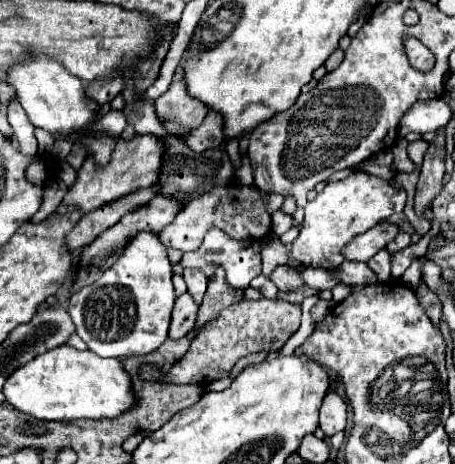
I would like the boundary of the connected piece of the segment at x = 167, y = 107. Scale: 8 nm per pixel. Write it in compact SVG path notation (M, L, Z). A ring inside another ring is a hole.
M176 72L166 94L162 94L158 100L154 100L158 118L162 118L162 122L164 122L164 118L168 118L166 130L174 132L174 134L184 134L186 128L188 130L198 128L202 124L202 120L206 118L206 114L210 112L204 102L200 102L188 94L188 88L184 82L186 80Z

